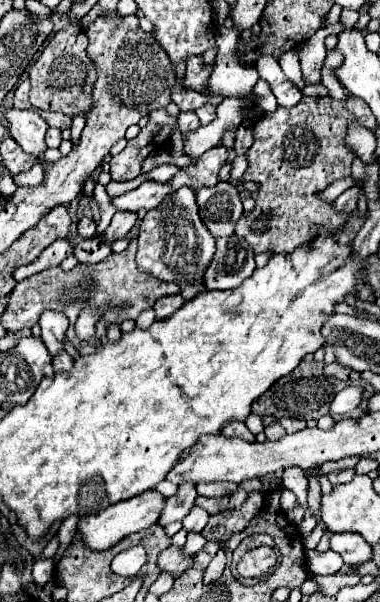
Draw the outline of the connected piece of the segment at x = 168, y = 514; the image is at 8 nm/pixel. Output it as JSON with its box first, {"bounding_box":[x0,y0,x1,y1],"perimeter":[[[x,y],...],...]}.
{"bounding_box":[159,484,197,526],"perimeter":[[[179,484],[177,494],[169,496],[165,500],[165,508],[163,508],[163,514],[159,518],[159,524],[165,526],[169,522],[177,522],[177,520],[181,522],[189,514],[195,498],[197,498],[195,484]]]}

